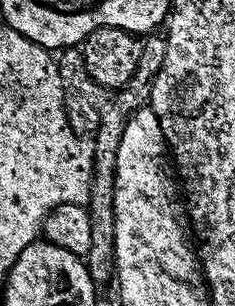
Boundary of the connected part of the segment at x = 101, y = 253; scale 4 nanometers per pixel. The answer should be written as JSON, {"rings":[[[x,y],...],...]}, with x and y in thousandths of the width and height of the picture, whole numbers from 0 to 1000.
{"rings":[[[651,105],[604,134],[591,170],[591,209],[574,209],[574,239],[557,261],[468,317],[455,353],[430,369],[421,418],[387,441],[396,480],[396,588],[379,605],[370,683],[387,706],[387,824],[353,837],[362,873],[400,938],[434,941],[485,918],[498,879],[489,837],[489,549],[506,523],[506,471],[523,458],[523,431],[574,379],[574,366],[634,346],[643,288],[660,288],[660,248],[677,248],[677,222],[694,222],[694,183],[711,183],[702,111]]]}

